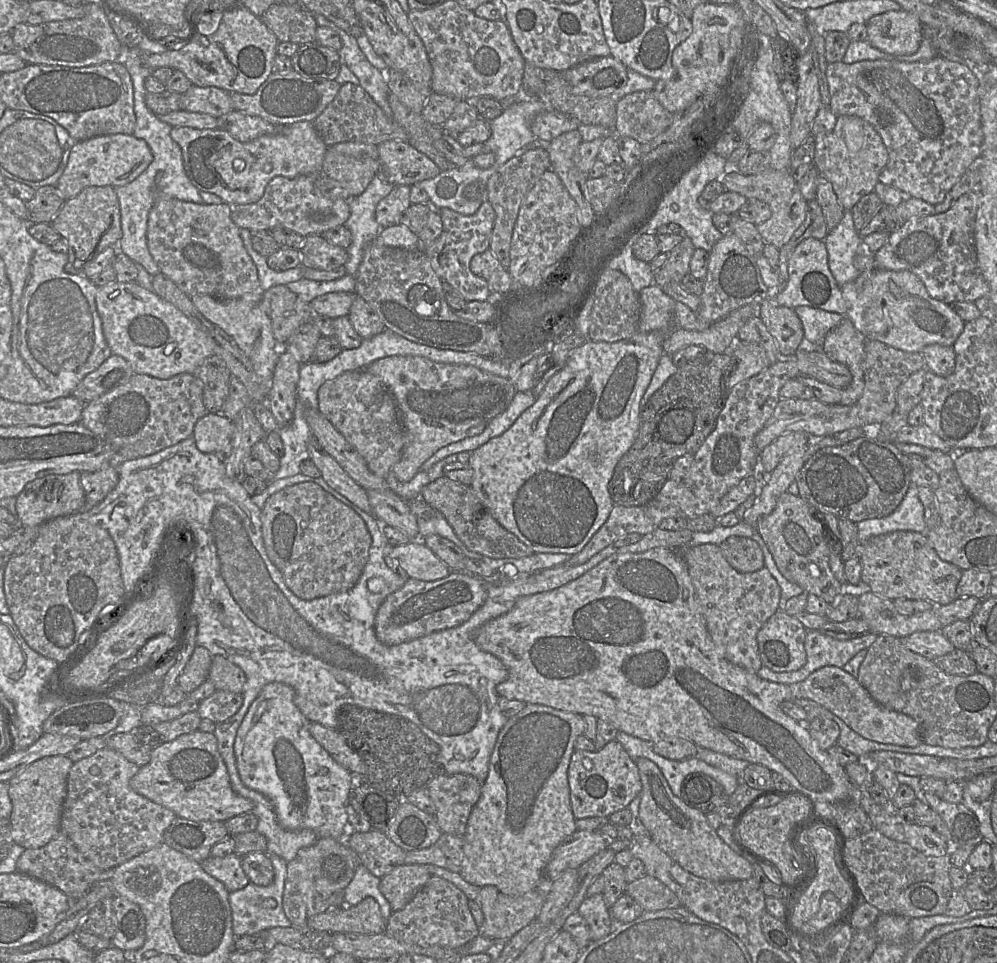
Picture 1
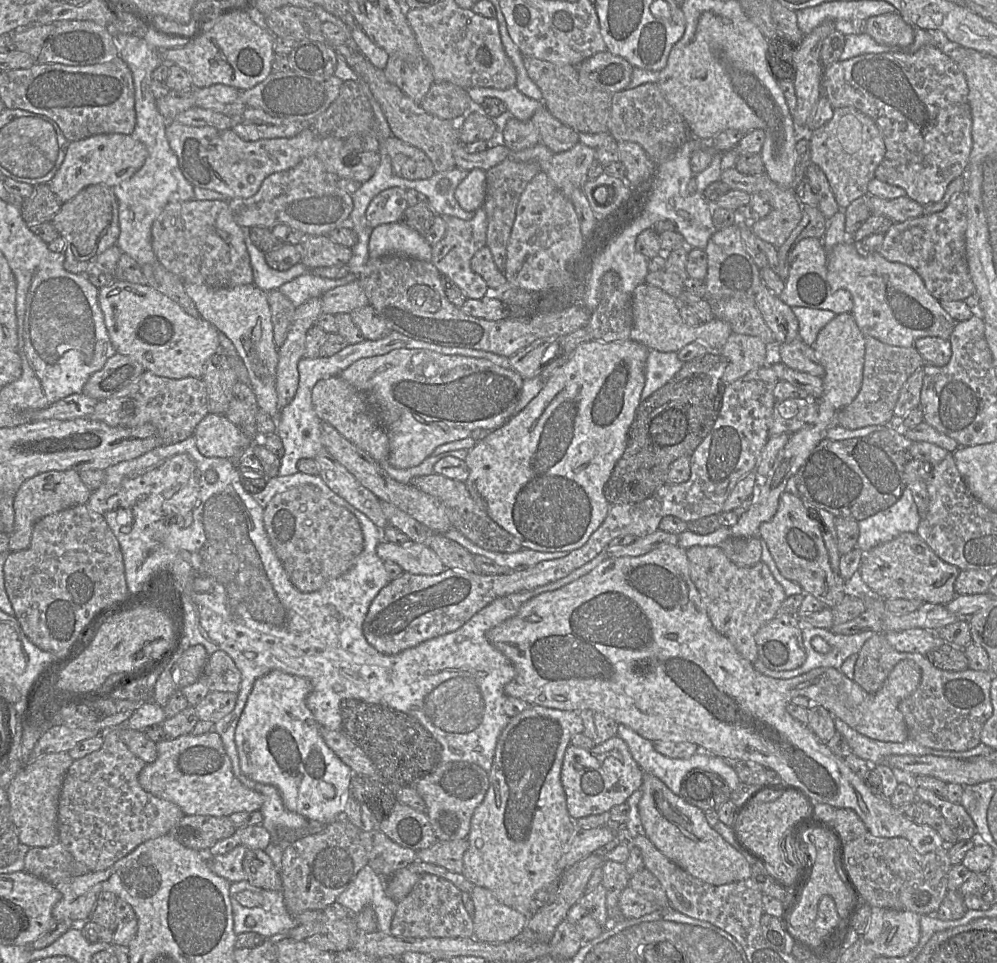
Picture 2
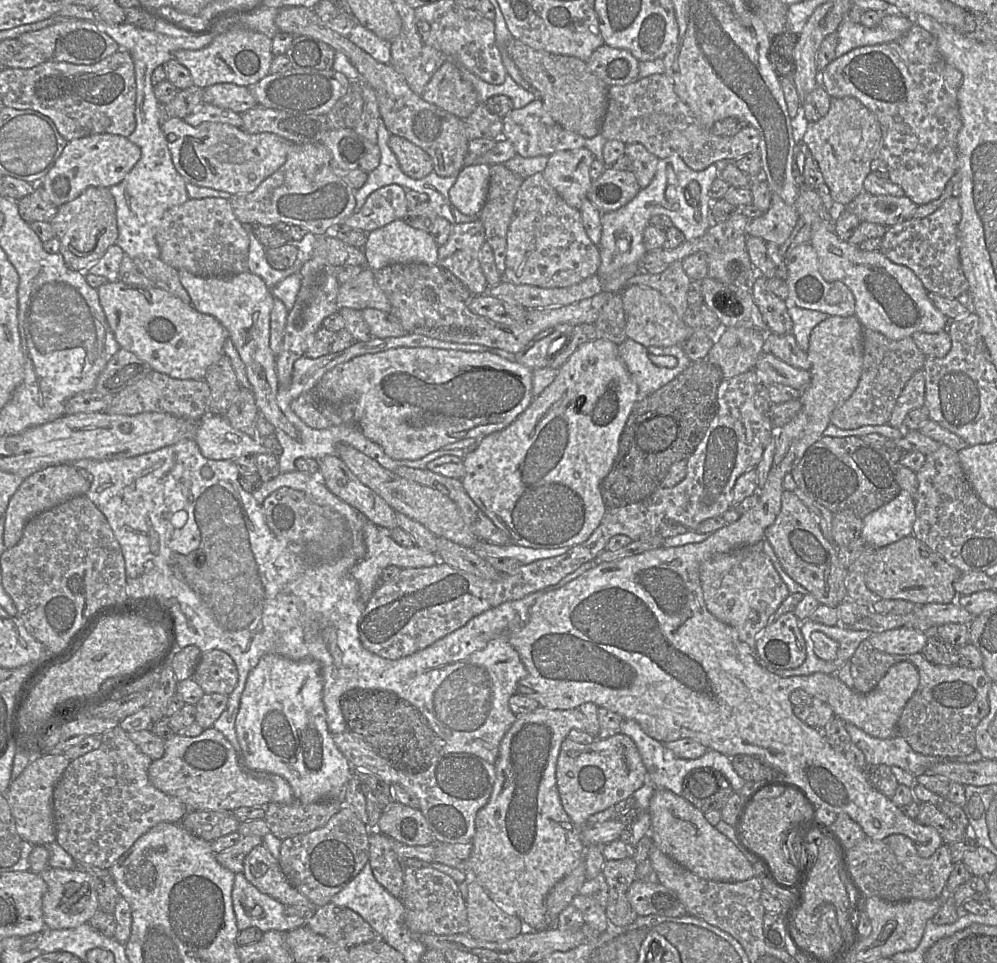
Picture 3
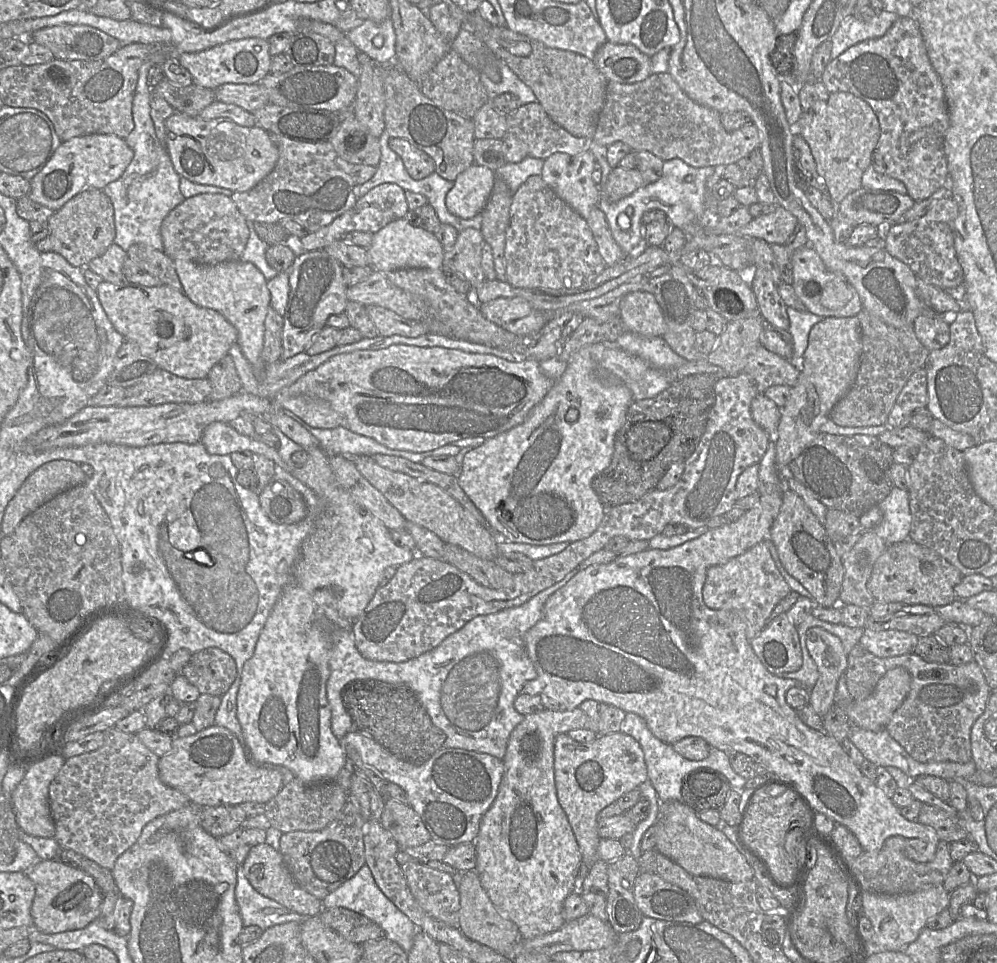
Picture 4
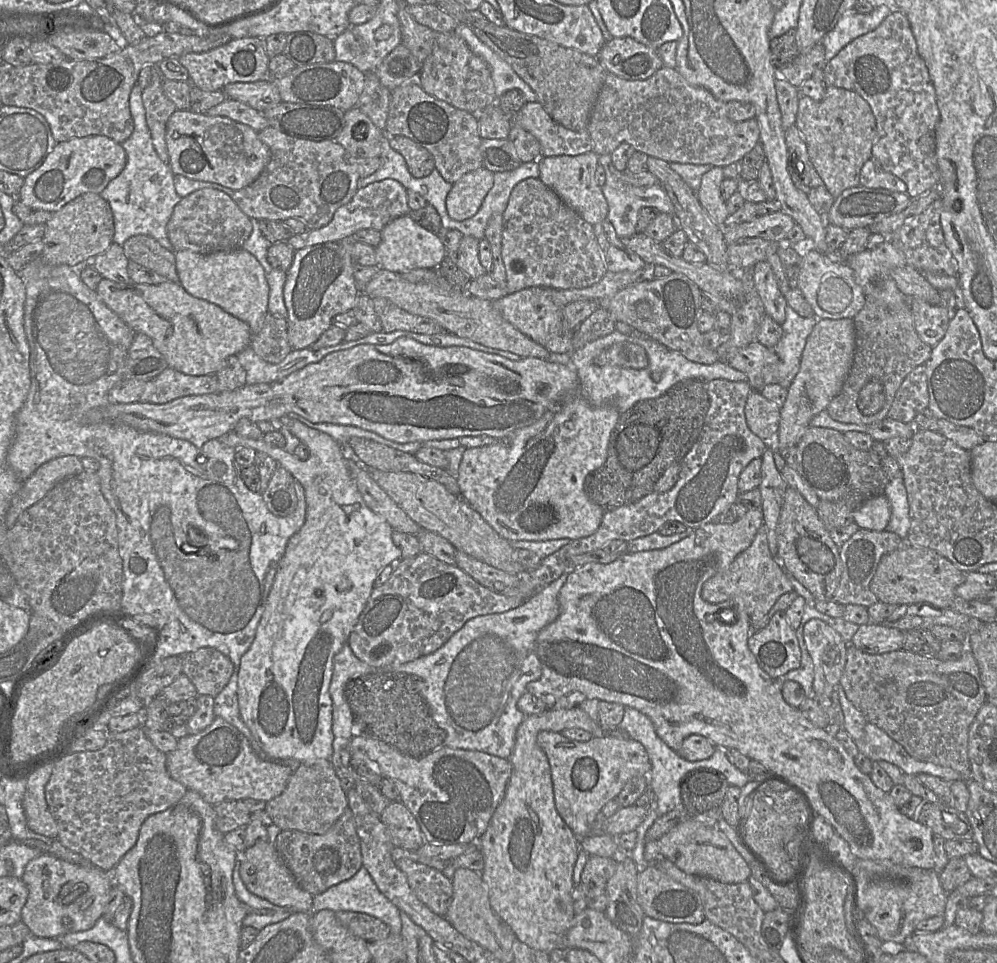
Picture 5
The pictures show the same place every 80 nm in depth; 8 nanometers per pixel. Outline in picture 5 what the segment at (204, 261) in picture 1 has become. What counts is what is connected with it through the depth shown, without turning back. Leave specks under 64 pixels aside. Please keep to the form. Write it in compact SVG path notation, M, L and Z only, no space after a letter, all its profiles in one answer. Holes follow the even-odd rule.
M201 188L180 199L167 222L166 230L173 251L188 249L209 254L242 248L252 232L252 223L251 218L228 194L214 188Z

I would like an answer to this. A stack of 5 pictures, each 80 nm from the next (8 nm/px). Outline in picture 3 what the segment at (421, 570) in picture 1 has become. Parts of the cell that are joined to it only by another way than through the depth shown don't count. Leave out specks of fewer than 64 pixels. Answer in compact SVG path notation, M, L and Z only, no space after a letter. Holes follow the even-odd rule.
M365 521L363 526L363 540L365 544L365 555L351 568L351 574L358 583L365 605L380 584L380 575L385 567L394 565L400 569L423 568L434 566L440 562L436 554L427 552L416 545L404 547L397 544L390 537L386 529L378 527L370 521Z

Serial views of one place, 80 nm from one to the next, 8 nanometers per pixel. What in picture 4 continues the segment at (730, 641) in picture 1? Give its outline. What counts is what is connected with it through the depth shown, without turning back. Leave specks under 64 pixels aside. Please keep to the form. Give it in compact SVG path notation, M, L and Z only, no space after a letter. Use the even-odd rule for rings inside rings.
M762 541L725 564L709 567L702 588L702 598L710 609L736 610L742 613L746 636L751 641L766 627L767 619L775 606L790 592L791 589L776 567L766 542Z

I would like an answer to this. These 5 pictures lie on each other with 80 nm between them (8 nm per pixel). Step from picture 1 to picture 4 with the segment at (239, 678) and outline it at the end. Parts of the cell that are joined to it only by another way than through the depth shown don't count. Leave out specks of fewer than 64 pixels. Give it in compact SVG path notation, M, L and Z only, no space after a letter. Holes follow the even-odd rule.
M208 647L192 653L181 674L196 686L201 694L221 697L236 678L236 663L223 650Z

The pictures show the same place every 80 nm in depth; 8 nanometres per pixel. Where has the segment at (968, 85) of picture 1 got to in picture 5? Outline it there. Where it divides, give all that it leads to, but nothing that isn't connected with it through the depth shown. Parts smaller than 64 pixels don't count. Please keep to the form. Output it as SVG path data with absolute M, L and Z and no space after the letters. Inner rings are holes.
M901 11L890 13L877 28L847 44L825 64L823 74L827 87L854 91L869 104L876 120L876 139L872 146L871 159L878 168L900 178L907 185L906 194L911 199L939 187L935 134L940 112L935 88L918 53L909 21Z

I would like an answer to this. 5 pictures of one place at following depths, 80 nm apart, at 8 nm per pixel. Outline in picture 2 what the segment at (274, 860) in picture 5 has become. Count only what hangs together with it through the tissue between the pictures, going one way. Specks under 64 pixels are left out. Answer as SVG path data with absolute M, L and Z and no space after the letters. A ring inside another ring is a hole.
M248 850L243 860L243 868L251 885L265 890L282 891L281 875L264 850Z

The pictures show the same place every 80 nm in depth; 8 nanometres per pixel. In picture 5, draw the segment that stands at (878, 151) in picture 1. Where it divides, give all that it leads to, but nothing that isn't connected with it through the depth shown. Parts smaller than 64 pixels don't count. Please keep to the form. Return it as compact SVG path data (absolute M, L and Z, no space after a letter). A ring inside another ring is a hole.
M828 86L824 97L819 101L800 95L795 125L806 142L814 168L834 198L844 190L860 185L860 171L865 162L872 157L872 146L876 139L876 120L869 104L859 94Z

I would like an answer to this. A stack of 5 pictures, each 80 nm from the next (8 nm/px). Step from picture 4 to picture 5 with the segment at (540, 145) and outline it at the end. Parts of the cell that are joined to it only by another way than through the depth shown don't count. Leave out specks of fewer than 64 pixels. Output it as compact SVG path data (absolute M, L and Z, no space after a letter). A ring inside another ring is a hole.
M526 102L516 113L508 114L511 123L531 133L540 143L541 156L577 156L593 151L587 131L572 131L556 123L539 102Z

